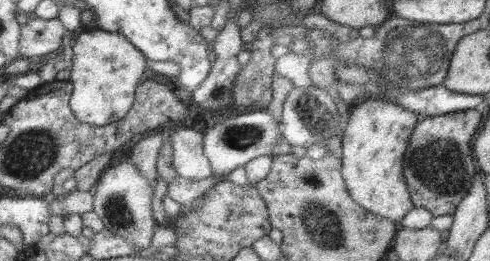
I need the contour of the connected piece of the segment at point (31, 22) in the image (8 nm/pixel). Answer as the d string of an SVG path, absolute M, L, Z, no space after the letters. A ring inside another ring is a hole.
M58 17L48 20L28 19L21 28L21 55L31 59L32 56L44 56L61 48L64 26Z

